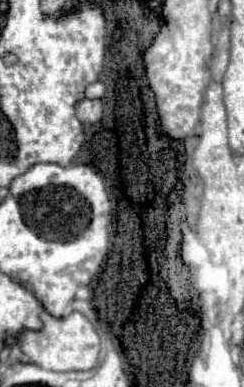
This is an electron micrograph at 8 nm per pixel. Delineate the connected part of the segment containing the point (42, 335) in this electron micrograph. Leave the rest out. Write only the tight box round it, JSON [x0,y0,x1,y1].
[20,311,100,371]

